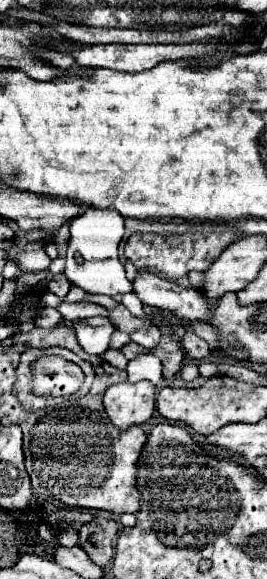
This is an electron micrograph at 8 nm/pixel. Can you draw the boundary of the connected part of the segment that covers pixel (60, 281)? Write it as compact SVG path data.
M61 273L61 275L57 275L51 283L49 283L49 287L47 287L51 293L55 293L57 297L65 297L67 293L69 293L69 289L71 289L71 283L67 281L67 277Z

